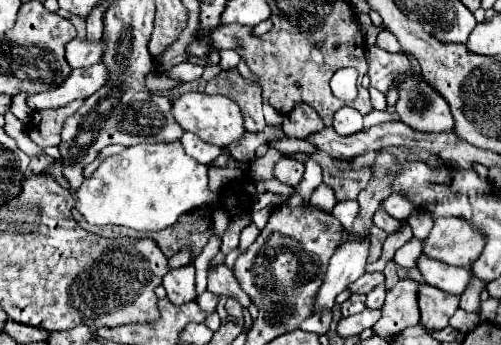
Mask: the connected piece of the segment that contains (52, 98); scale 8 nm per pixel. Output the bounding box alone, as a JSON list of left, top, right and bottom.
[26,63,108,111]

